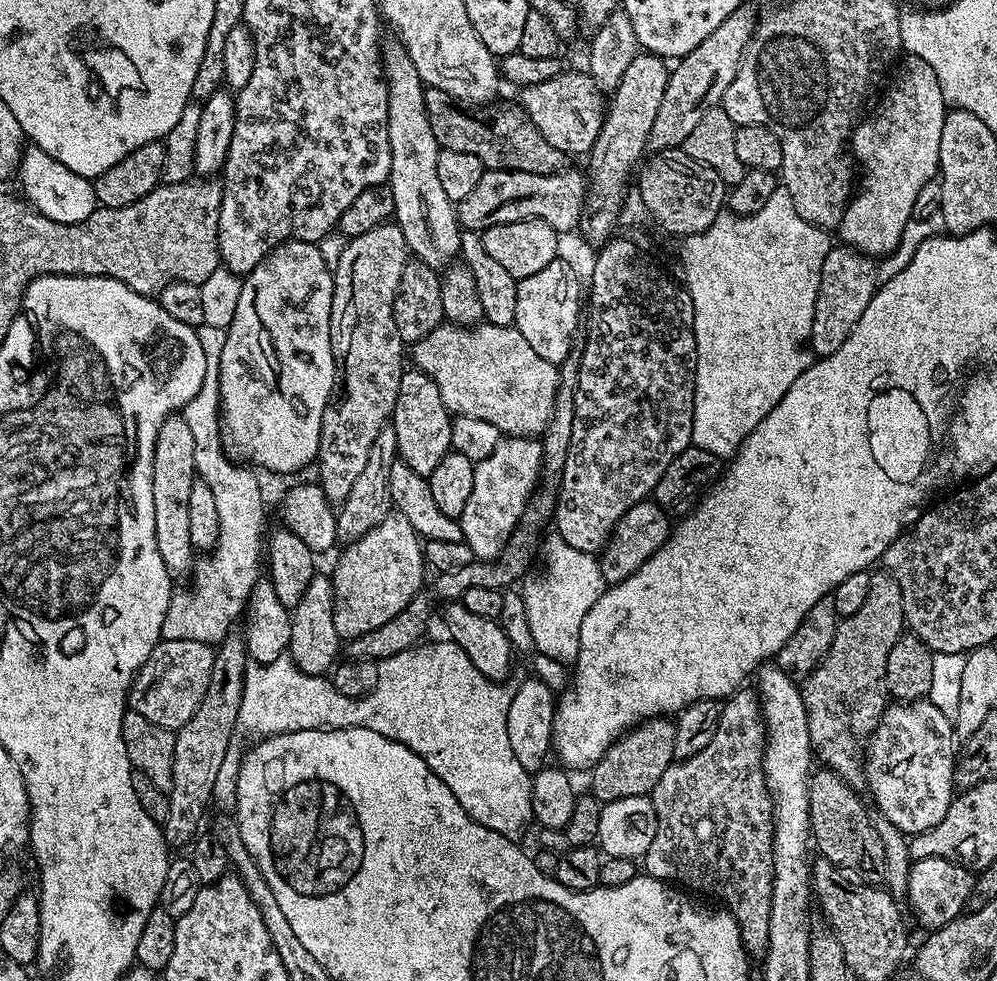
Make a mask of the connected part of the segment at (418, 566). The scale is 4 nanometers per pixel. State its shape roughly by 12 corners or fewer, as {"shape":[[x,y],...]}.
{"shape":[[395,510],[330,572],[347,642],[422,591],[422,538]]}

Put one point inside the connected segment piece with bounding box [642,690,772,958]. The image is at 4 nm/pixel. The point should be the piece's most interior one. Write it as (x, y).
(713, 813)

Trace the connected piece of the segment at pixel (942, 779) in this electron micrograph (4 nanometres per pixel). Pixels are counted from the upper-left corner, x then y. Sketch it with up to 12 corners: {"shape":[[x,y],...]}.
{"shape":[[889,703],[866,741],[867,791],[909,837],[946,818],[953,721]]}

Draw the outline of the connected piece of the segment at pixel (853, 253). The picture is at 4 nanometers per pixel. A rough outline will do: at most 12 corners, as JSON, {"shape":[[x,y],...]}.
{"shape":[[834,246],[808,339],[817,357],[850,338],[878,287],[877,261]]}

